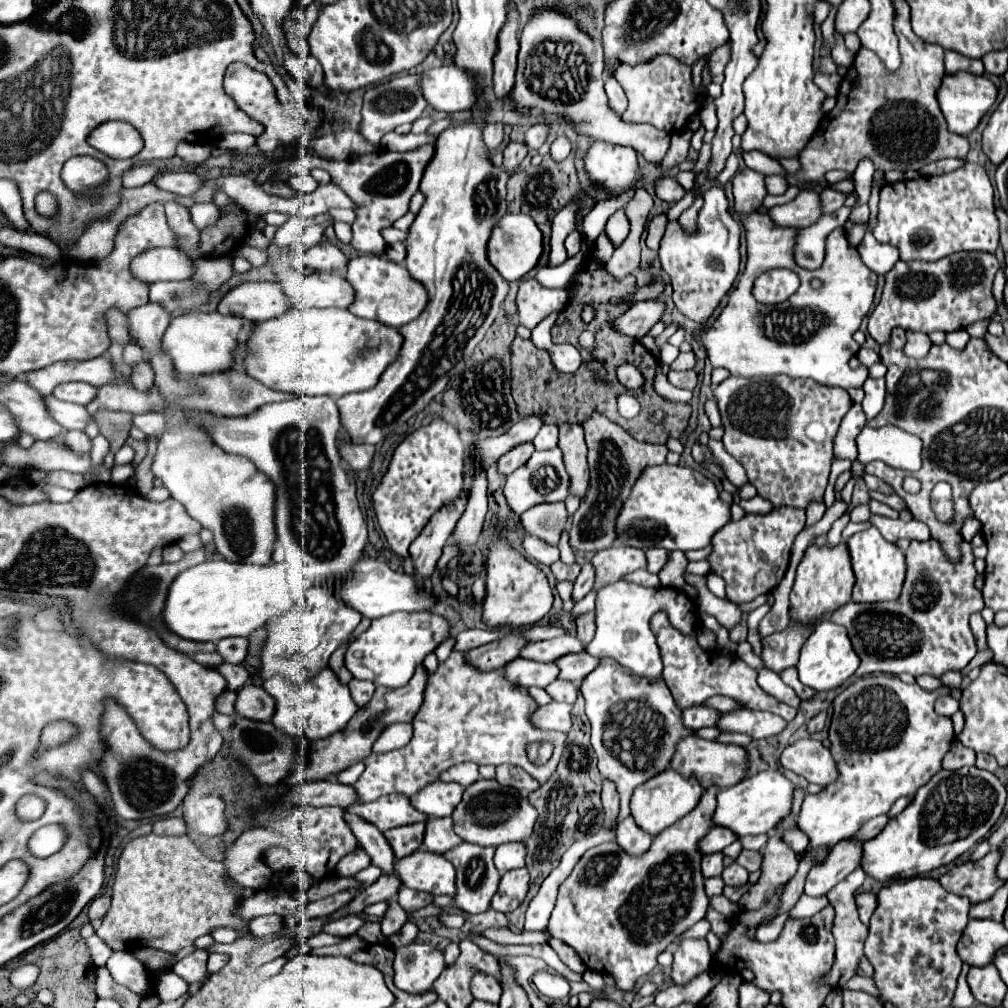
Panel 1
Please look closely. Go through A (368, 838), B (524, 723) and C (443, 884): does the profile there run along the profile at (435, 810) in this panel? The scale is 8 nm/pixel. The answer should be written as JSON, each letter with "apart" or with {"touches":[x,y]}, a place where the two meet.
{"A":"apart","B":{"touches":[423,786]},"C":"apart"}

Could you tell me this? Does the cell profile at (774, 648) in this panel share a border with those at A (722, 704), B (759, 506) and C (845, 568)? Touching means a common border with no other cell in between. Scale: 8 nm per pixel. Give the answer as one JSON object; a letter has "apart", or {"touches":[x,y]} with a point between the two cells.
{"A":"apart","B":"apart","C":{"touches":[802,622]}}

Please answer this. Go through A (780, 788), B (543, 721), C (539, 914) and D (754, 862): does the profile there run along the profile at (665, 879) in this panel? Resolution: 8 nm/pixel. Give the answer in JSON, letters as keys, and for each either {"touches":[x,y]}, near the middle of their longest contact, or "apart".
{"A":{"touches":[715,808]},"B":"apart","C":{"touches":[569,874]},"D":"apart"}

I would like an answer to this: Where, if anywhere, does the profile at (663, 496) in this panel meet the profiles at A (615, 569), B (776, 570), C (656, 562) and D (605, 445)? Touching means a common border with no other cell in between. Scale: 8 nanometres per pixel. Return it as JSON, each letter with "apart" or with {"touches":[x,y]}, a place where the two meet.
{"A":{"touches":[632,545]},"B":{"touches":[717,530]},"C":{"touches":[658,547]},"D":{"touches":[629,495]}}

